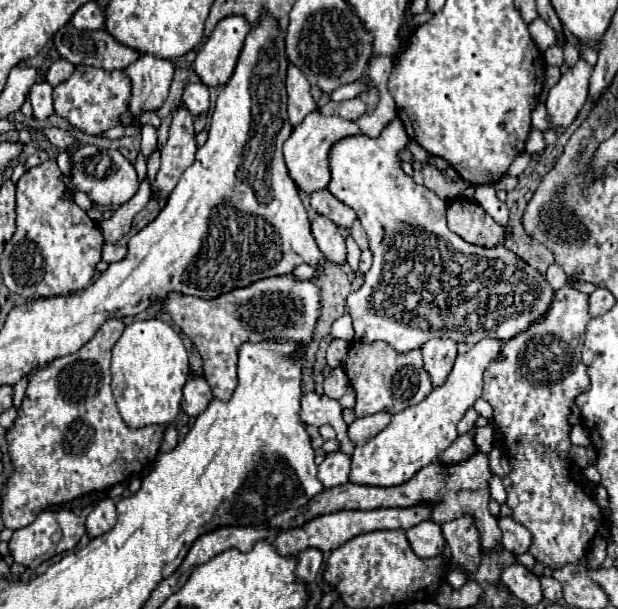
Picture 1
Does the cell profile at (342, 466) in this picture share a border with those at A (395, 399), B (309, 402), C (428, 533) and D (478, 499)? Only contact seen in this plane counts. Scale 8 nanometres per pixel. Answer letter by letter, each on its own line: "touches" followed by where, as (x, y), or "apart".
A: apart
B: touches (345, 453)
C: apart
D: touches (338, 484)

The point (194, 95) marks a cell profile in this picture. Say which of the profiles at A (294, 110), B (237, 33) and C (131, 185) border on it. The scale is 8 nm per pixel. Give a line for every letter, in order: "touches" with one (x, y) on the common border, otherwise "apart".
A: apart
B: touches (202, 82)
C: apart

